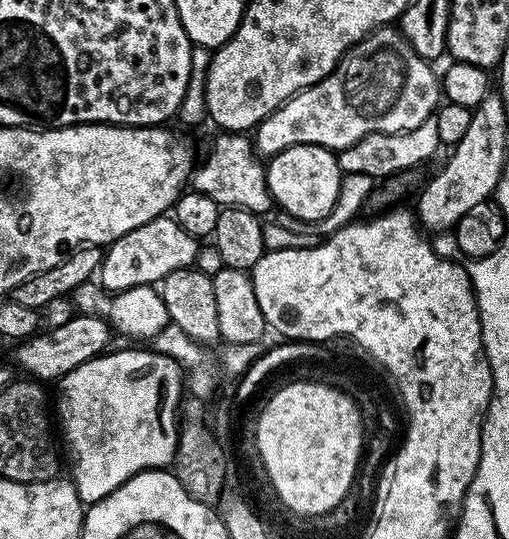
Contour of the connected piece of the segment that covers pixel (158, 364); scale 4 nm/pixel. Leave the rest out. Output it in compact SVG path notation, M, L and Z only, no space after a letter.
M148 347L112 352L90 359L82 363L82 367L74 367L74 371L58 381L64 437L72 448L70 477L85 506L98 503L134 475L146 473L150 469L167 470L175 462L181 442L181 426L178 424L178 414L182 409L180 392L183 394L186 389L186 374L181 365L166 354L157 353Z

